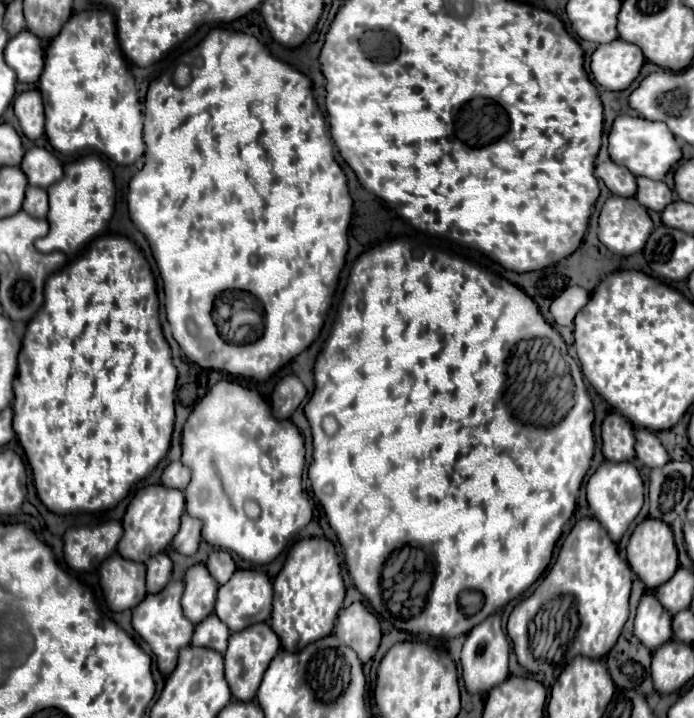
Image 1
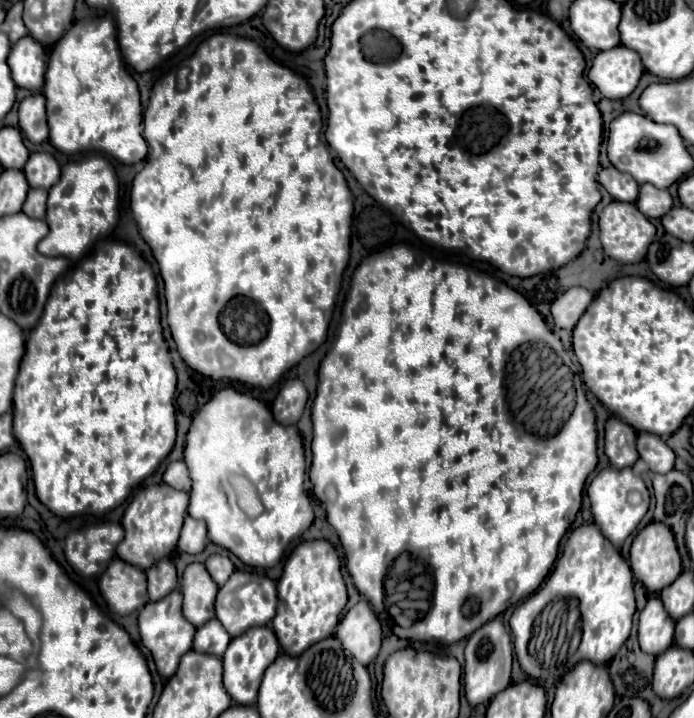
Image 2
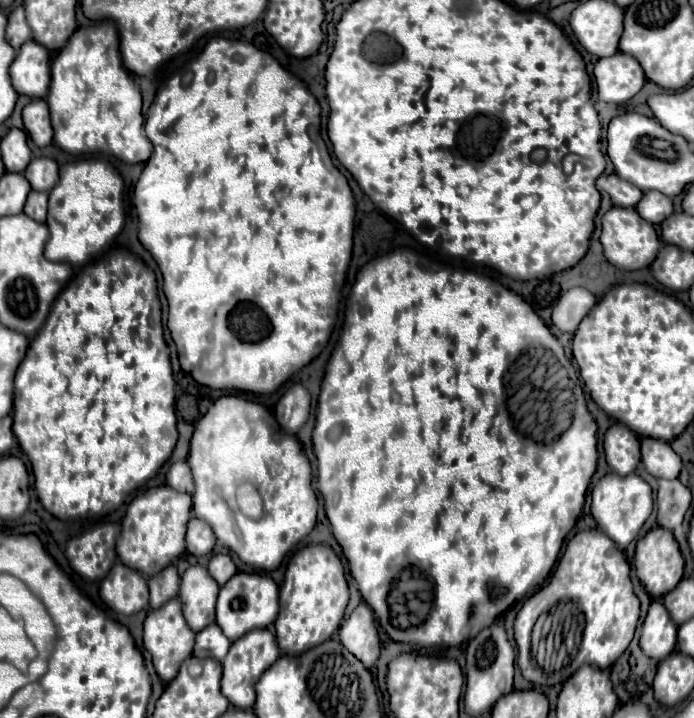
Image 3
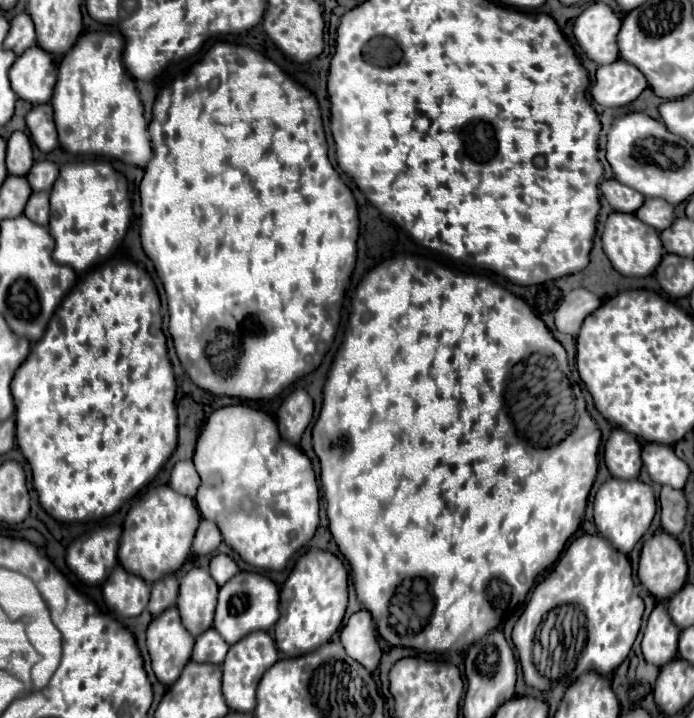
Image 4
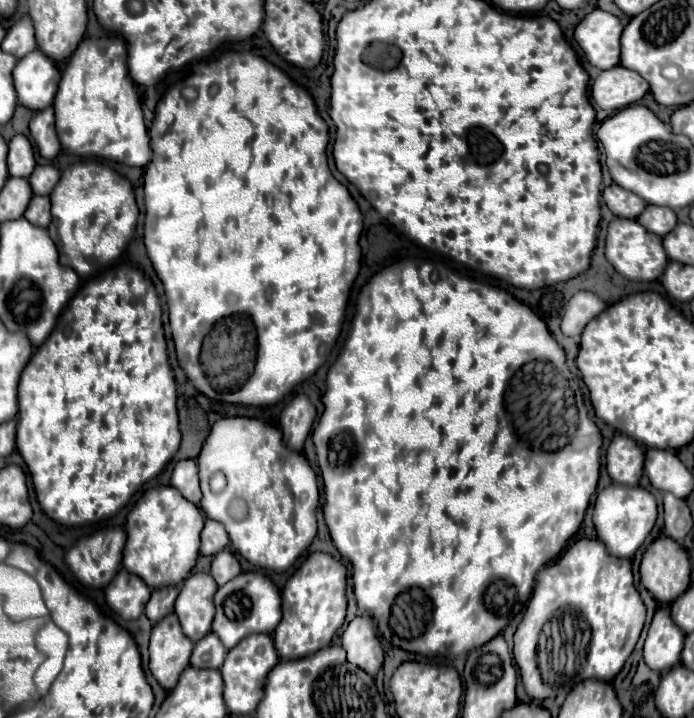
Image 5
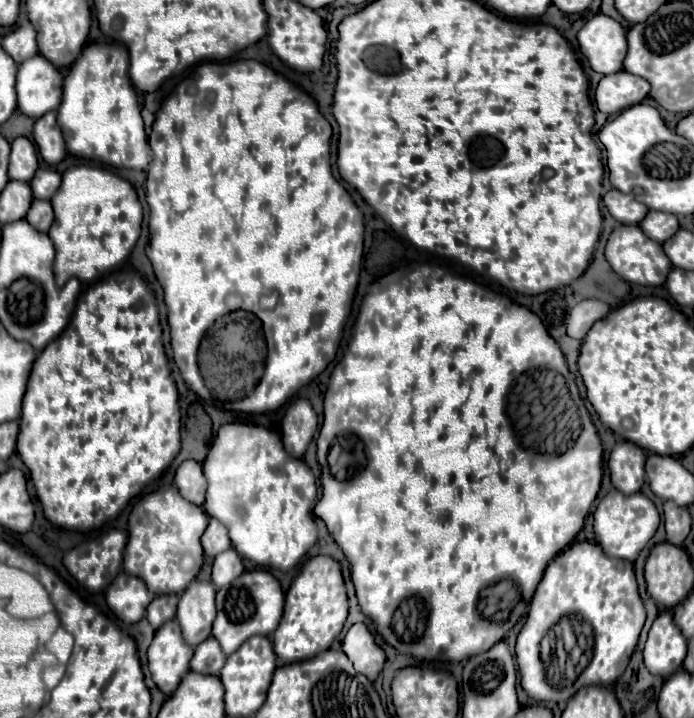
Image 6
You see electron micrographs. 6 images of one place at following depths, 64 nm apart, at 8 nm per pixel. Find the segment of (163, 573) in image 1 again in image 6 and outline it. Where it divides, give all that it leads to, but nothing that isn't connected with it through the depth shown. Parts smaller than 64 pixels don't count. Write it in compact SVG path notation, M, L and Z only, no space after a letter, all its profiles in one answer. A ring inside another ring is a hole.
M170 594L170 596L156 596L152 600L152 604L148 606L148 612L146 612L146 618L148 622L152 624L152 628L160 628L160 624L172 620L176 616L176 600L178 596L176 594Z

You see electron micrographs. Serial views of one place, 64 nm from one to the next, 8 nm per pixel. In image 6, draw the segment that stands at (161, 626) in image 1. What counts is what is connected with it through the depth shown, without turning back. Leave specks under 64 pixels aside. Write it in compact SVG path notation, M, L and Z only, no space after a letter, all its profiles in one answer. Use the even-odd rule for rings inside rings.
M178 620L166 622L148 648L148 664L154 684L164 696L170 696L186 672L190 672L194 648L188 646L182 638Z

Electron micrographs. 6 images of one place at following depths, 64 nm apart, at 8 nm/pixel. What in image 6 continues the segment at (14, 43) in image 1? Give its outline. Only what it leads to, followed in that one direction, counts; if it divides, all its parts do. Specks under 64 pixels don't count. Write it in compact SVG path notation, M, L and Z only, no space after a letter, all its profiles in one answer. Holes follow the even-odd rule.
M36 54L18 66L16 74L18 110L38 120L46 112L58 110L62 96L62 72Z

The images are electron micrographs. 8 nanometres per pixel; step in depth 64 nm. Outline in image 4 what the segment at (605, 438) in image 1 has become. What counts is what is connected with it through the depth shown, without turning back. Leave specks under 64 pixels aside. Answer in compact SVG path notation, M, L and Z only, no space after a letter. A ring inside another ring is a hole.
M614 428L604 450L604 458L610 474L620 480L638 478L638 472L642 468L640 452L642 452L642 446L638 438L634 438L632 434L620 428Z

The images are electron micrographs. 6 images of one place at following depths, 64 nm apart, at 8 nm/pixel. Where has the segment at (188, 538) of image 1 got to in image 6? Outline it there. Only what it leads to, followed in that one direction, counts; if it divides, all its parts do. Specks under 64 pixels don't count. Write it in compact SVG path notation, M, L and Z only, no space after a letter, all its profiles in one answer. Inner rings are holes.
M216 518L210 520L204 536L202 536L202 546L204 546L204 554L214 558L216 554L224 552L230 548L230 538L228 538L228 530L222 522L218 522Z

